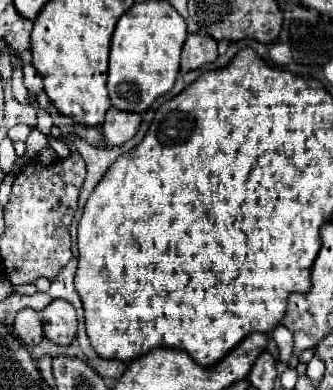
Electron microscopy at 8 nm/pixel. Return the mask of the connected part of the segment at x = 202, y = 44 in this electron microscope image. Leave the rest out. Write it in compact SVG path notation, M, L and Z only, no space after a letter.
M189 34L183 44L181 72L195 70L217 58L217 42L207 34Z

